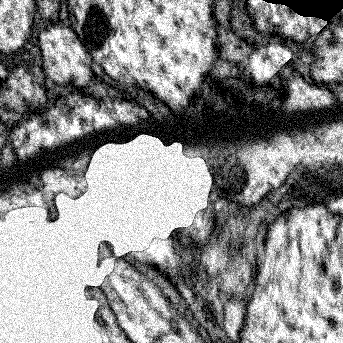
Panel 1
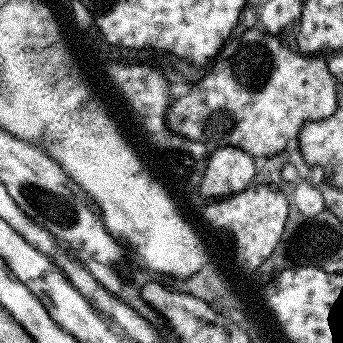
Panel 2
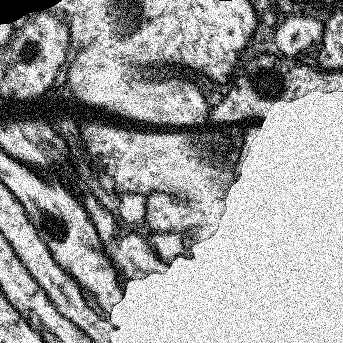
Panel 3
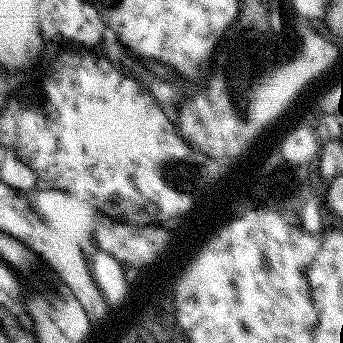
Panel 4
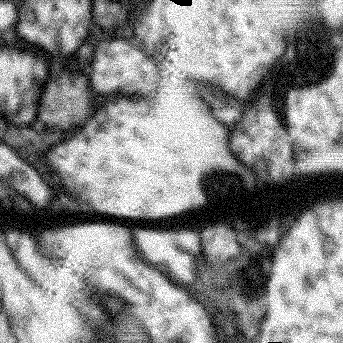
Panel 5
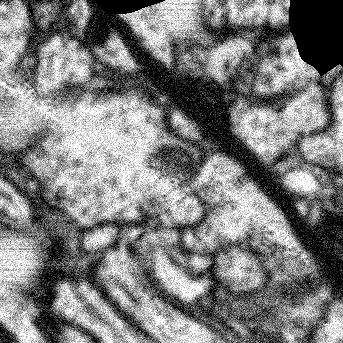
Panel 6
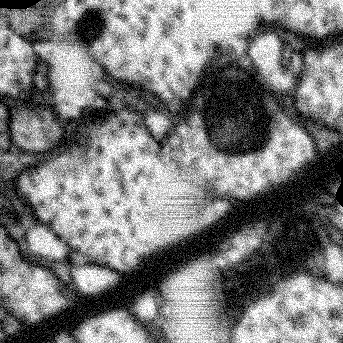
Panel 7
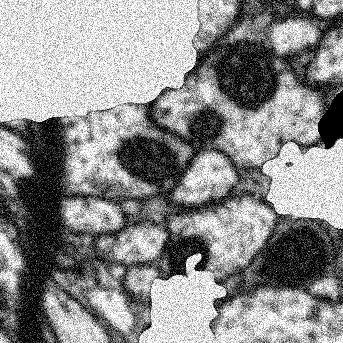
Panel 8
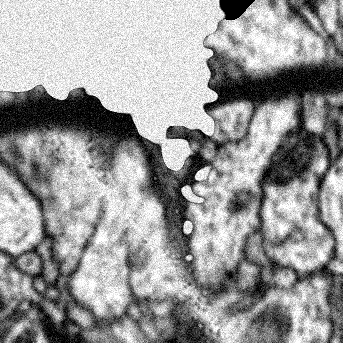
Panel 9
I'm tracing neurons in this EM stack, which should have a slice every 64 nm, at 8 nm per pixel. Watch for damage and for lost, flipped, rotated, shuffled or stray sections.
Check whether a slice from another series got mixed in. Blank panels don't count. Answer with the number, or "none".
9

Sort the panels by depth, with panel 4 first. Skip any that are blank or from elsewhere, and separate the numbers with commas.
4, 7, 5, 6, 1, 8, 2, 3

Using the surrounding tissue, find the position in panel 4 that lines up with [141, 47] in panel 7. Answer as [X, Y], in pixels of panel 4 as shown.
[164, 18]

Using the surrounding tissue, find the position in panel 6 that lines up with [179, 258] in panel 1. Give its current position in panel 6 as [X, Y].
[226, 297]

